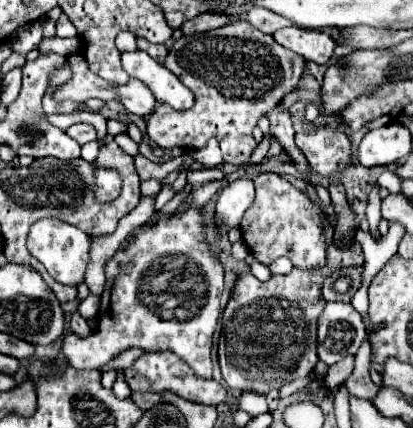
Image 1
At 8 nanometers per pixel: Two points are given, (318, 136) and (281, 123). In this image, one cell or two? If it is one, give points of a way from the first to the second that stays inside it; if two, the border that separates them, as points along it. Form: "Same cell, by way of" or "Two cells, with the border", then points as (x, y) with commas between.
Two cells, with the border (297, 129), (297, 132), (294, 136), (294, 140), (297, 144), (297, 147), (299, 147), (299, 149), (305, 154), (306, 160), (308, 161), (310, 168)

